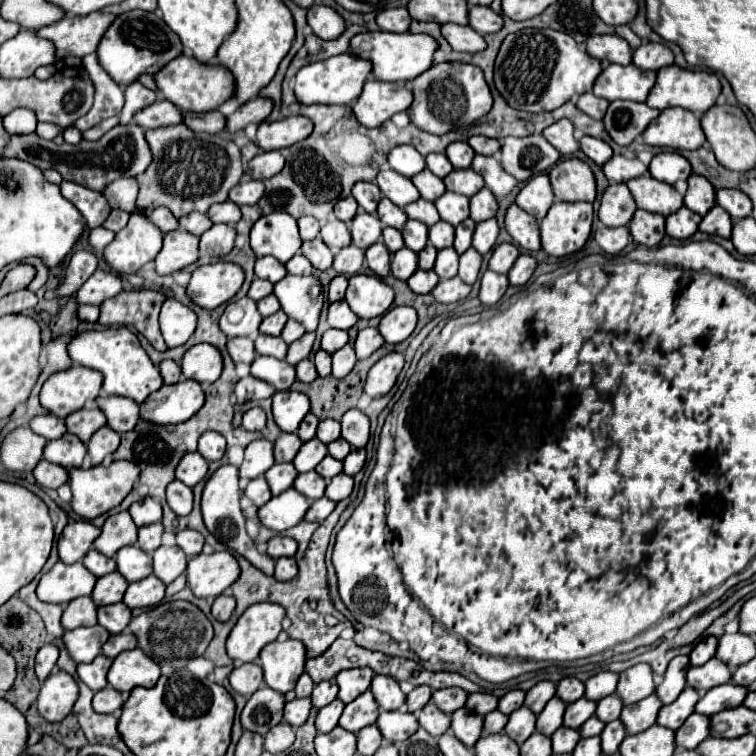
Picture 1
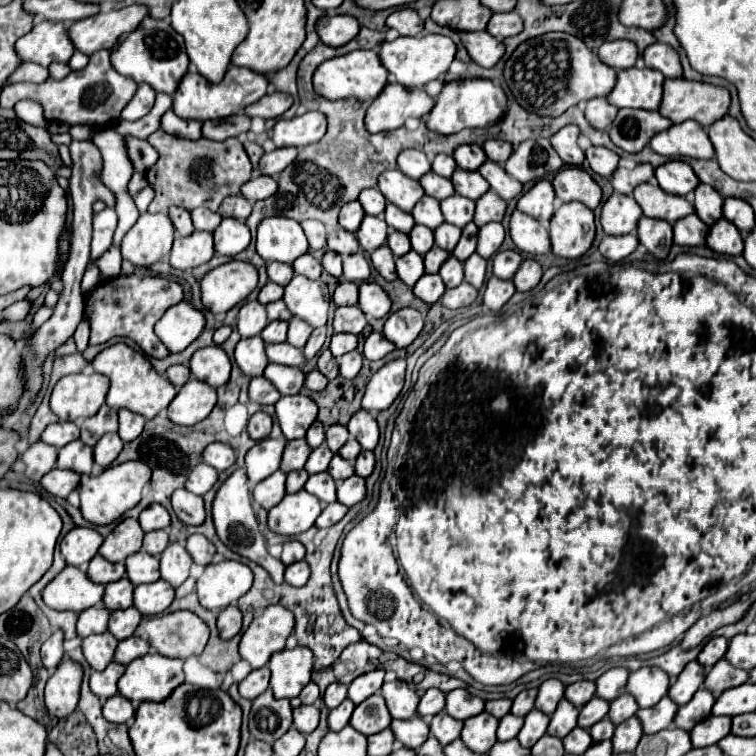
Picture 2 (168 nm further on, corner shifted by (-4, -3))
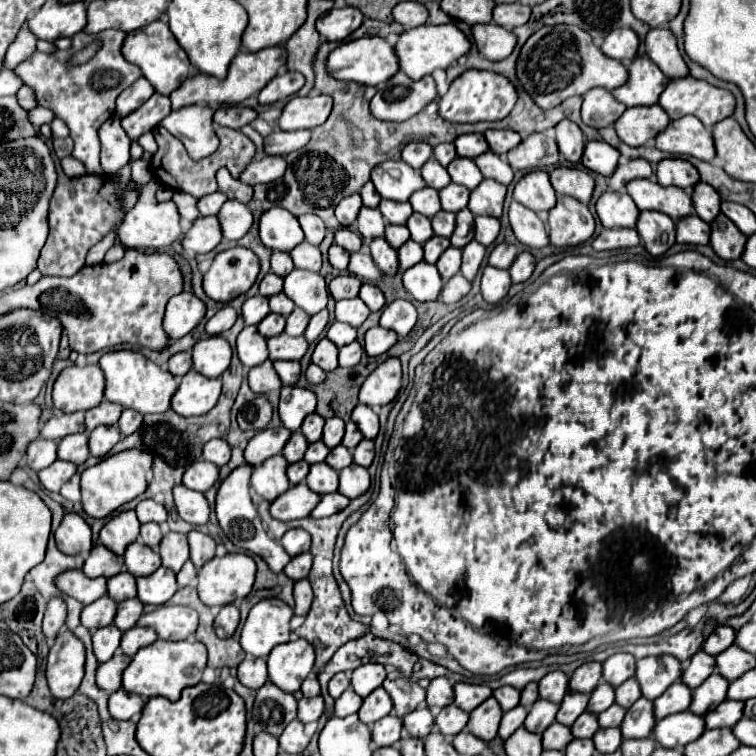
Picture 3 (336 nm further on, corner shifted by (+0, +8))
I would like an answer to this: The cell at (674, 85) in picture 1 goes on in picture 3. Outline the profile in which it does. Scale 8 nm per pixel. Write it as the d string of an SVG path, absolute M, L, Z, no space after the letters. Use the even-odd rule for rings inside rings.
M685 76L669 82L659 98L659 106L671 120L691 114L711 128L735 112L735 98L729 90L715 88L693 76Z

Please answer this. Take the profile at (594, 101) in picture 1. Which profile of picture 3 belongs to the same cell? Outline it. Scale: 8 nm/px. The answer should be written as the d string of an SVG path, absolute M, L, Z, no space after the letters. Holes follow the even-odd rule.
M593 88L583 96L581 118L587 126L605 128L605 126L613 126L615 120L625 112L625 108L627 106L617 102L609 90Z

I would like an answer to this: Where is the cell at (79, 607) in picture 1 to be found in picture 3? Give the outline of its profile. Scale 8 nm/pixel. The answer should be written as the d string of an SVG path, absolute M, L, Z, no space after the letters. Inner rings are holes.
M103 596L103 598L99 598L93 604L89 604L89 606L83 608L83 612L81 612L81 624L85 628L89 628L91 632L95 632L95 630L99 630L103 626L113 624L115 612L117 612L117 602L111 600L109 596Z

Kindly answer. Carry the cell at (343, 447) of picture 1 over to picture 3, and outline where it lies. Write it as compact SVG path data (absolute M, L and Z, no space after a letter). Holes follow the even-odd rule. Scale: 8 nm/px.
M347 422L345 436L343 436L343 442L341 442L341 444L343 444L347 450L353 450L361 440L363 440L363 434L359 432L359 428L357 428L353 422Z

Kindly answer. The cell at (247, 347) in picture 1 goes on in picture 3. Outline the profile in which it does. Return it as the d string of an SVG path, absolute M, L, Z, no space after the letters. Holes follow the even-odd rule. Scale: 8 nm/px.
M245 326L237 338L239 360L247 366L259 366L267 360L267 340L257 332L257 326Z

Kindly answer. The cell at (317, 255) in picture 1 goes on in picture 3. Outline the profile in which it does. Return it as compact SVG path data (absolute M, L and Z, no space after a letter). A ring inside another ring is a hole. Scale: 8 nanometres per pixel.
M333 244L329 248L329 262L331 262L333 268L345 272L347 270L347 264L349 264L349 252L343 250L343 248L339 248L337 244Z

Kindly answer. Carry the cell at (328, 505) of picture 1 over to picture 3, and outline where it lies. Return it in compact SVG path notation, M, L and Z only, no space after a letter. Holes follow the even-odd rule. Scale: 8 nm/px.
M339 492L325 494L325 496L321 498L321 502L315 506L315 510L311 512L311 516L313 516L313 518L327 518L327 516L331 516L331 514L335 514L335 512L341 512L349 502L351 502L351 500L349 500L347 496L343 496L343 494L339 494Z

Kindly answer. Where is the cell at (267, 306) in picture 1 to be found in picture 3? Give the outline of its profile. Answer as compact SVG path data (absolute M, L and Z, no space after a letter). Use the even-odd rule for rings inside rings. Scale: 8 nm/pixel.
M283 292L271 296L271 298L269 298L269 306L271 306L271 312L277 312L277 314L281 314L281 316L285 316L285 318L287 318L287 316L291 314L291 310L295 308L295 304L293 304Z

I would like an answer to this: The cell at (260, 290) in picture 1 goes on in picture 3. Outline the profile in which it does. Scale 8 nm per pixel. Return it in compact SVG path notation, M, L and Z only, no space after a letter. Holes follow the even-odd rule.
M269 272L269 274L261 280L261 284L259 284L259 294L265 296L265 298L275 296L275 294L279 294L281 290L283 290L283 278L281 278L281 276L275 276L273 272Z

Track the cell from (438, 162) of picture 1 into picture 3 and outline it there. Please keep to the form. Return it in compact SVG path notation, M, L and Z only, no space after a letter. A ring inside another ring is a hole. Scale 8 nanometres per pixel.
M437 144L433 148L433 156L435 160L441 164L441 166L449 166L449 162L453 158L457 158L457 152L455 152L455 144Z

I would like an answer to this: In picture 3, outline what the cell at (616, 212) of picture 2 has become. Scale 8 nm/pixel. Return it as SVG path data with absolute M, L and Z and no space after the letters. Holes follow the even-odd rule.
M607 190L595 204L599 220L605 228L635 228L639 208L625 192Z

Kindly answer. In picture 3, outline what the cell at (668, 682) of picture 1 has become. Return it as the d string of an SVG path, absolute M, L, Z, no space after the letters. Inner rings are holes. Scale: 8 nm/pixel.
M699 650L693 658L691 658L691 664L683 670L683 682L689 686L689 688L697 688L701 686L715 670L715 658L703 650Z

